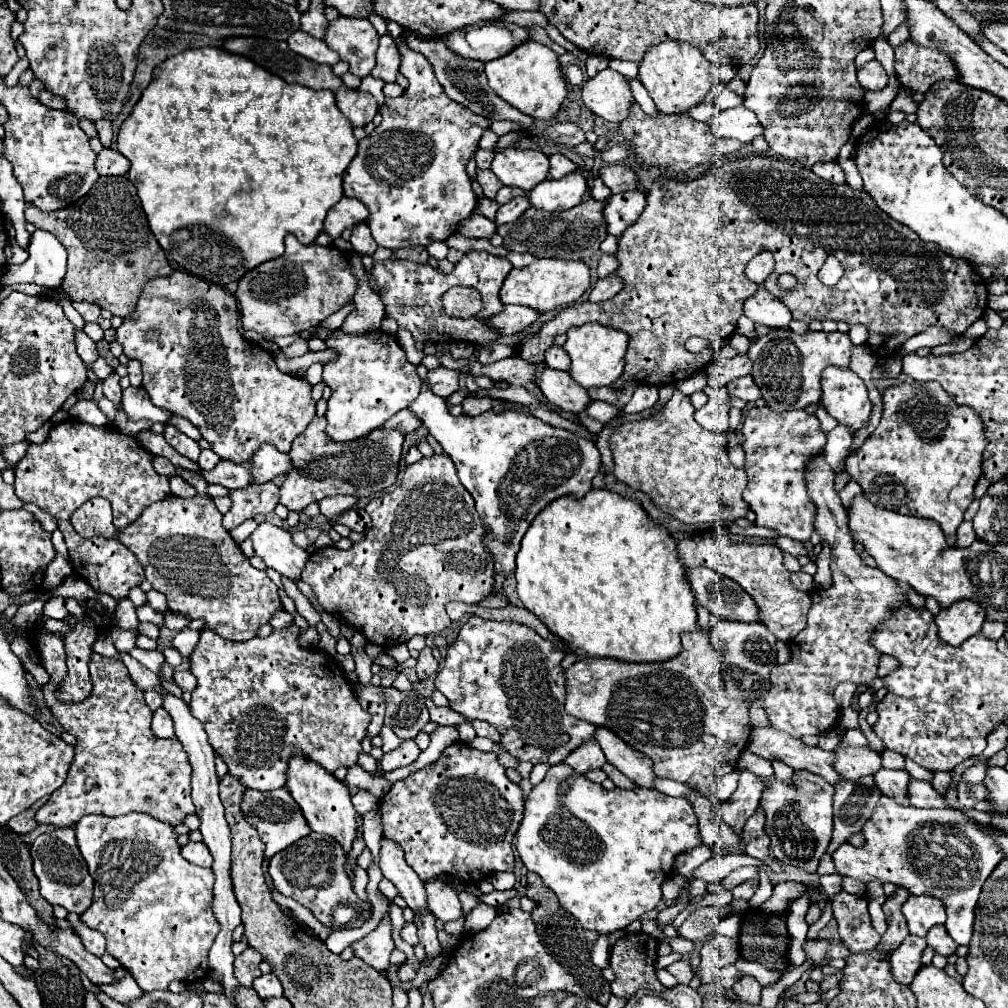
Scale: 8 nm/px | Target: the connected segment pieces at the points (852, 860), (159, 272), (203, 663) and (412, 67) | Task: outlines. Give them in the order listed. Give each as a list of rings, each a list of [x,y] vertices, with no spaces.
[[[881,796],[875,812],[871,814],[871,818],[867,820],[867,824],[863,828],[863,834],[865,834],[865,846],[857,848],[851,844],[841,844],[833,852],[837,872],[843,876],[857,878],[861,882],[879,878],[881,882],[893,882],[897,886],[907,888],[909,894],[931,894],[931,896],[943,900],[943,904],[947,908],[947,922],[945,922],[947,932],[951,934],[951,938],[957,944],[969,946],[971,936],[973,936],[975,906],[979,900],[981,886],[985,884],[989,874],[995,870],[995,866],[1005,856],[997,848],[997,844],[987,834],[983,834],[971,818],[961,816],[959,812],[951,812],[947,808],[919,810],[913,806],[901,806],[887,796]]]
[[[101,176],[87,196],[55,212],[43,212],[35,204],[27,204],[25,218],[35,228],[55,234],[65,246],[69,264],[61,288],[75,302],[93,302],[113,316],[133,316],[143,286],[151,278],[167,276],[175,270],[151,234],[137,190],[127,176]]]
[[[291,626],[287,630],[273,630],[273,634],[269,638],[251,638],[247,642],[233,642],[233,640],[225,640],[221,638],[219,634],[215,634],[213,630],[201,630],[201,640],[195,648],[195,652],[191,654],[191,672],[197,676],[197,688],[193,690],[191,694],[191,714],[203,724],[207,736],[209,736],[209,744],[215,748],[215,752],[219,752],[225,760],[225,764],[229,766],[229,772],[237,778],[243,780],[243,784],[247,784],[247,788],[253,788],[253,790],[275,790],[275,788],[281,788],[285,786],[285,770],[287,770],[287,762],[289,758],[295,754],[295,752],[303,752],[307,758],[319,762],[321,766],[325,766],[329,772],[335,772],[337,768],[341,766],[353,766],[357,762],[357,756],[361,754],[361,740],[365,738],[367,734],[367,726],[371,722],[371,716],[359,706],[359,702],[355,700],[353,696],[353,688],[351,684],[347,682],[343,670],[339,668],[337,670],[337,662],[335,658],[331,658],[329,654],[323,654],[319,652],[317,648],[311,650],[311,648],[301,648],[299,642],[297,642],[297,636],[299,636],[299,628],[297,626]]]
[[[399,36],[396,41],[401,54],[401,74],[407,76],[409,88],[403,92],[401,98],[387,98],[381,106],[379,114],[383,116],[383,122],[359,142],[359,152],[343,174],[343,192],[345,196],[359,198],[367,206],[367,226],[371,228],[371,234],[379,246],[427,246],[435,240],[445,240],[447,236],[457,232],[459,222],[475,210],[477,196],[473,194],[465,166],[477,150],[477,142],[483,130],[491,122],[475,116],[473,112],[467,112],[465,108],[459,108],[459,104],[449,100],[441,84],[435,80],[431,62],[423,54],[409,48],[405,36]]]

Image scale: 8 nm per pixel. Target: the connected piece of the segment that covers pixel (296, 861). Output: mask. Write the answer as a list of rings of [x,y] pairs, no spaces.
[[[311,832],[307,838],[297,840],[289,848],[285,848],[283,852],[275,854],[271,858],[271,864],[269,864],[269,870],[271,870],[269,874],[271,874],[275,890],[279,890],[283,896],[289,896],[289,898],[297,900],[301,906],[311,910],[313,916],[321,924],[325,924],[333,930],[343,928],[341,924],[335,924],[333,912],[339,906],[349,906],[349,908],[355,910],[355,916],[345,926],[347,928],[357,928],[367,918],[371,918],[371,910],[369,910],[369,904],[359,900],[359,896],[355,894],[351,878],[345,870],[345,860],[347,860],[347,854],[343,852],[343,848],[339,848],[337,840],[331,840],[331,836]]]

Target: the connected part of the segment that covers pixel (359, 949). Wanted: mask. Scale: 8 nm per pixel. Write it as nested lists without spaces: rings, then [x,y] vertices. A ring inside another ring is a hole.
[[[389,914],[383,916],[381,924],[371,934],[367,934],[363,940],[355,942],[351,948],[355,950],[355,956],[365,960],[377,972],[383,972],[389,966],[389,954],[395,948],[393,946],[393,938],[391,938]]]

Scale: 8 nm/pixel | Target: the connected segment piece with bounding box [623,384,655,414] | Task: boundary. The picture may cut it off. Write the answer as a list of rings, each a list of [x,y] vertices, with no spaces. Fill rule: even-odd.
[[[641,384],[635,388],[635,394],[631,398],[631,402],[623,408],[625,414],[633,414],[633,412],[641,412],[645,408],[651,408],[655,404],[655,390],[647,388],[641,392]]]

